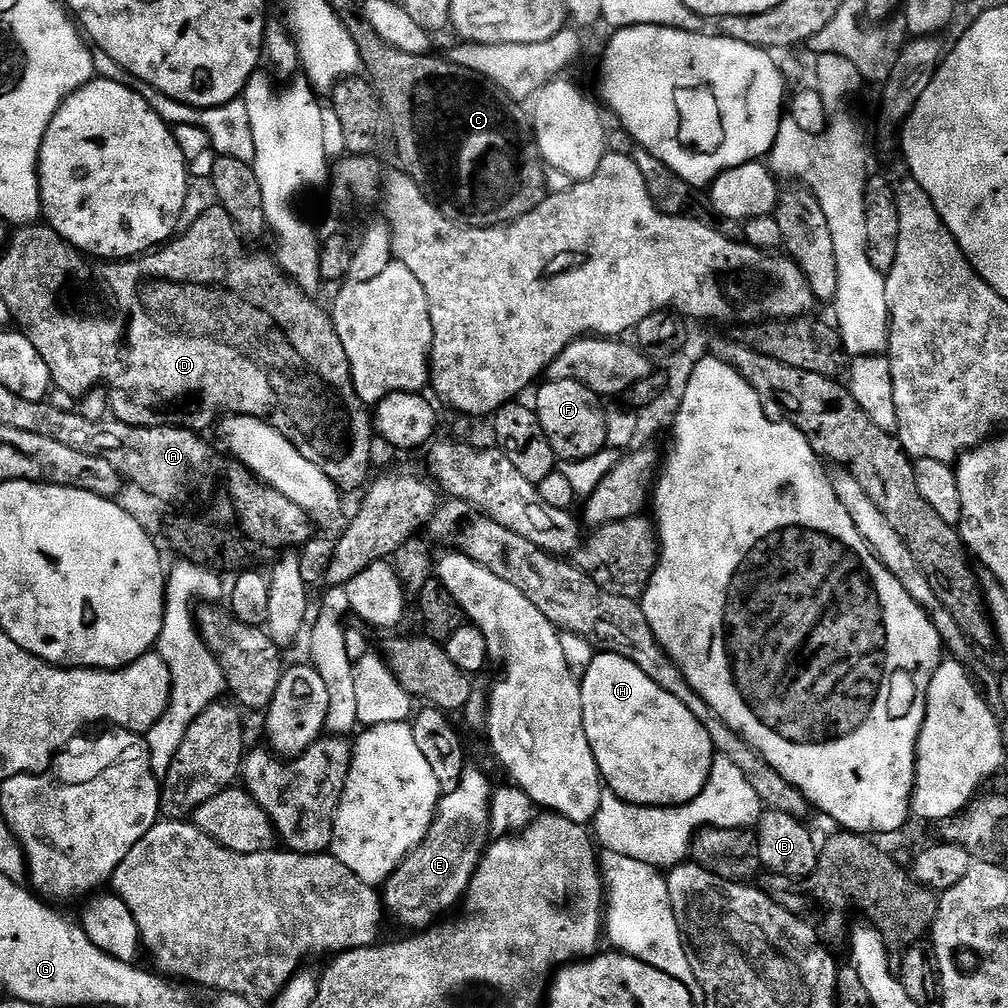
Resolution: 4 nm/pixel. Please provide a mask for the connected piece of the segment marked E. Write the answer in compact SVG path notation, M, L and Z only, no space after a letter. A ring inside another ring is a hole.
M465 767L458 790L441 795L435 822L426 838L406 857L382 886L385 909L404 924L418 930L435 925L443 912L465 899L476 868L490 843L490 809L494 787L484 772Z

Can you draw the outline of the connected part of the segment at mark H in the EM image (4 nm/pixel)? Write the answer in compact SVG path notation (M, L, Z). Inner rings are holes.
M596 652L580 680L582 722L586 742L594 754L607 791L618 794L628 804L645 804L651 808L679 808L698 798L712 773L714 749L710 734L674 694L666 694L658 682L650 682L634 662L613 652Z

